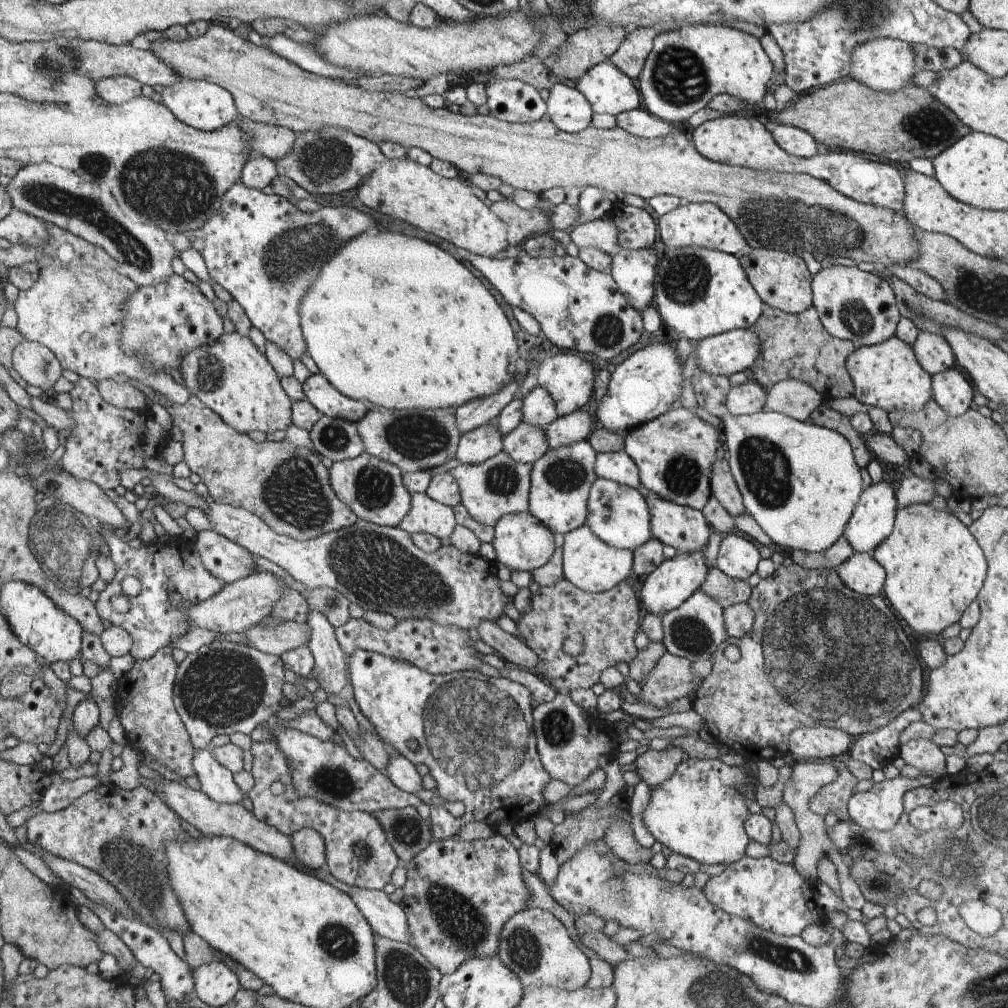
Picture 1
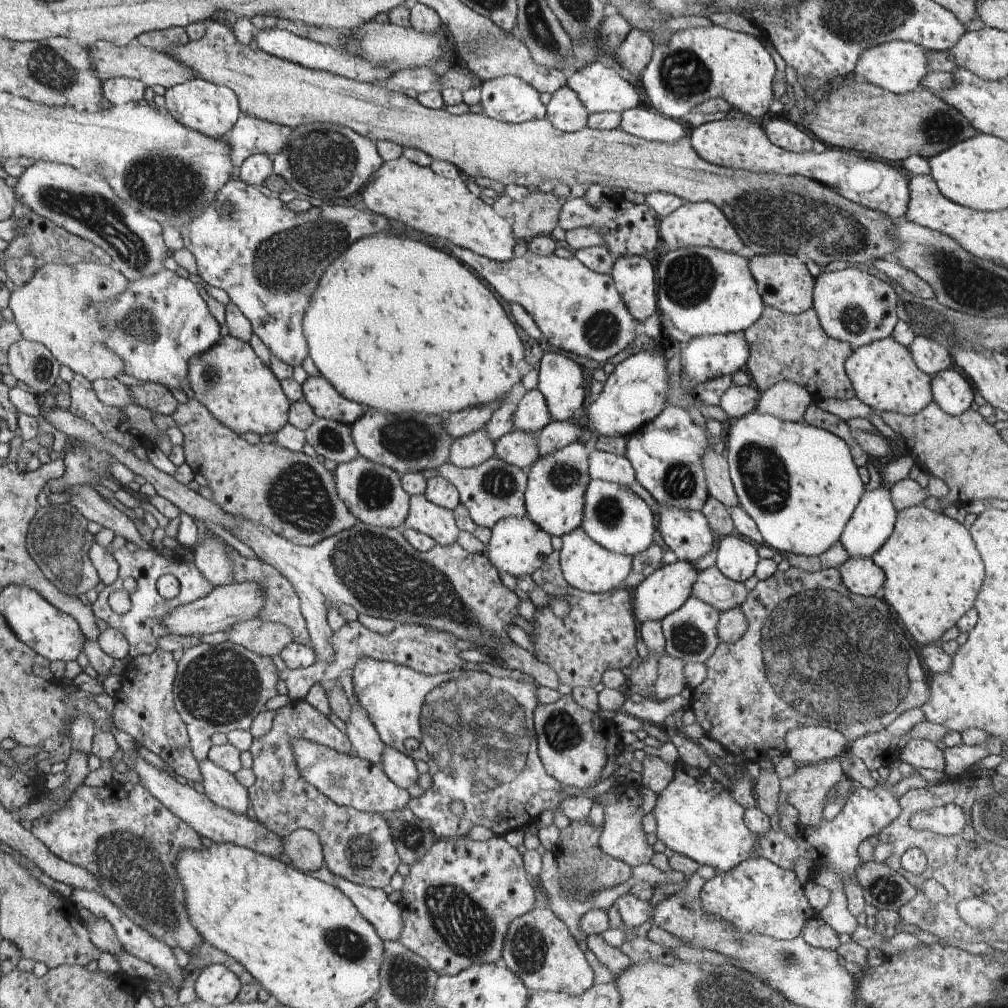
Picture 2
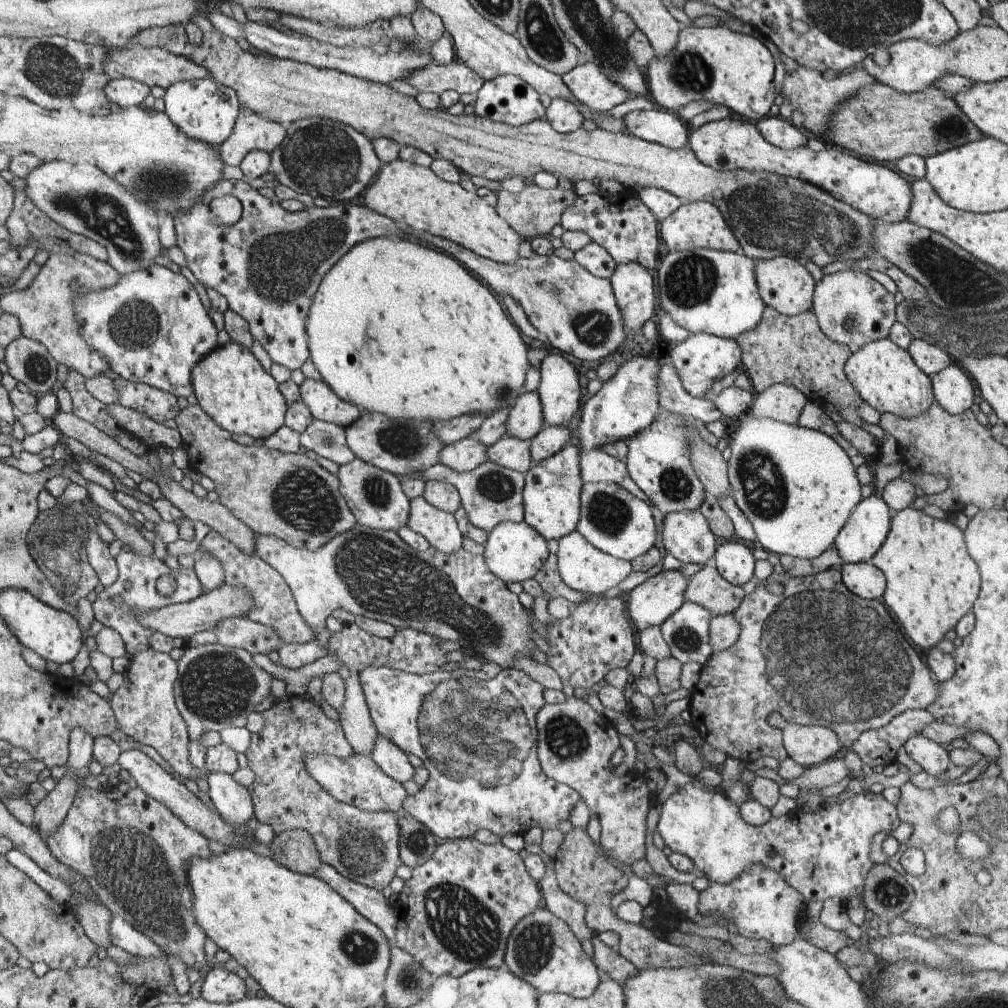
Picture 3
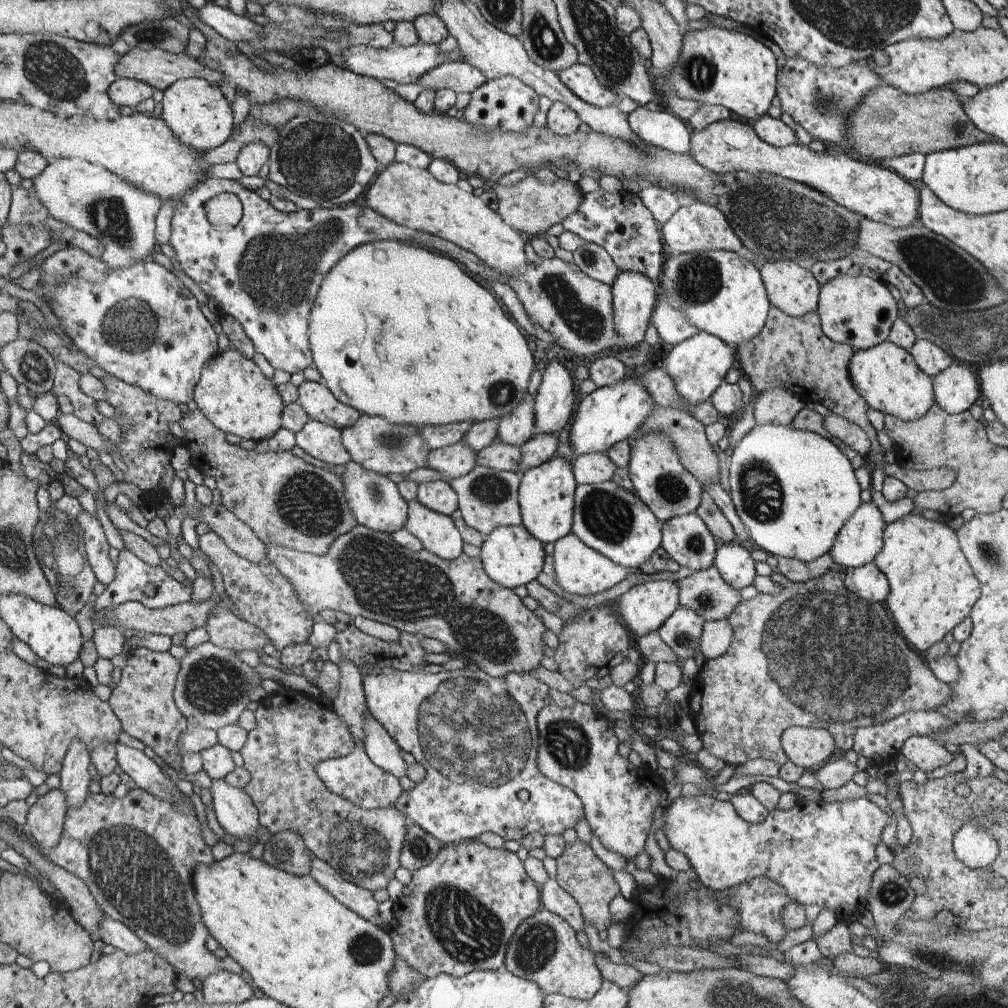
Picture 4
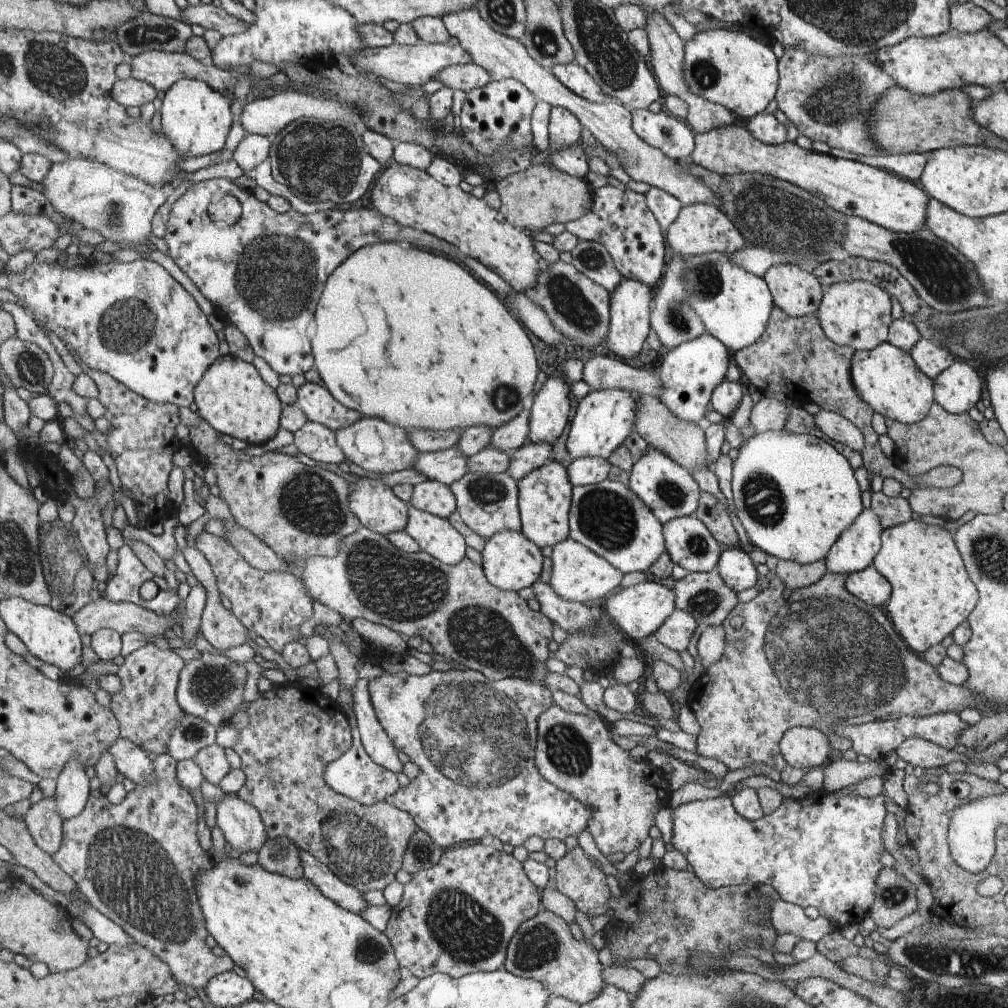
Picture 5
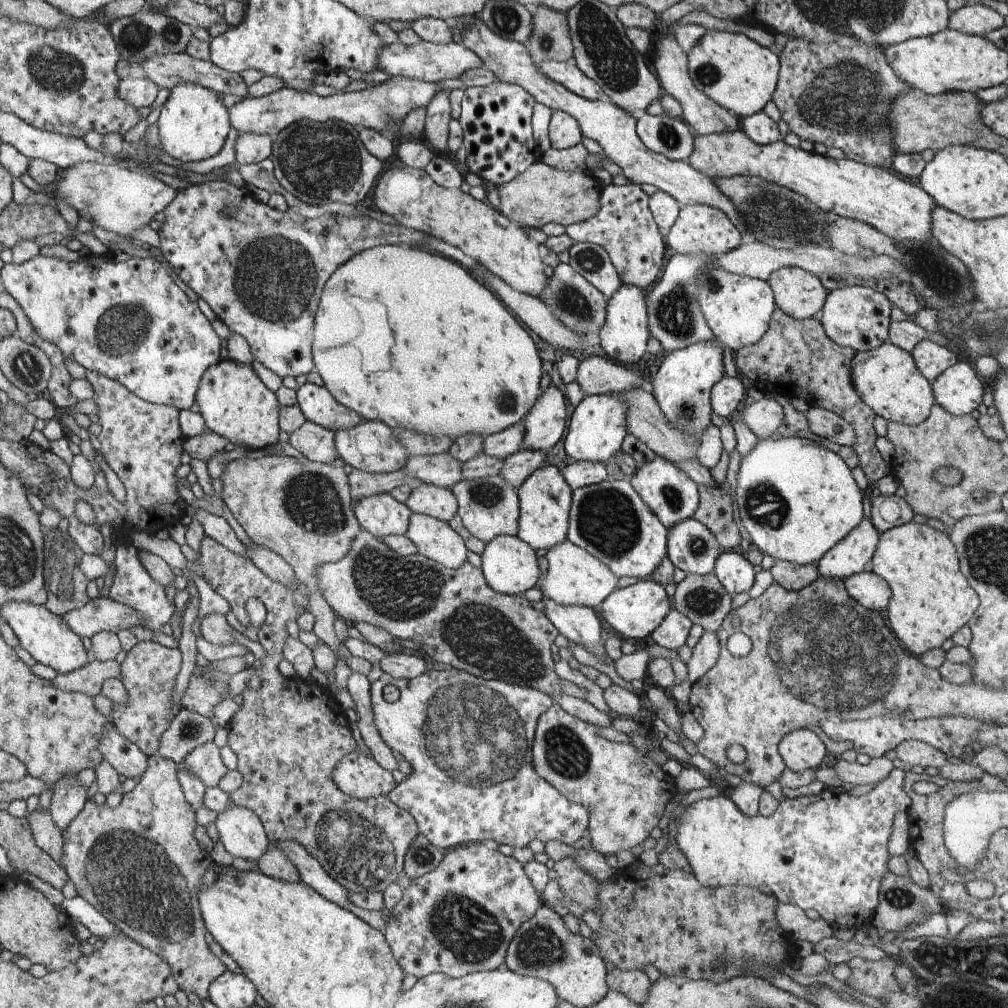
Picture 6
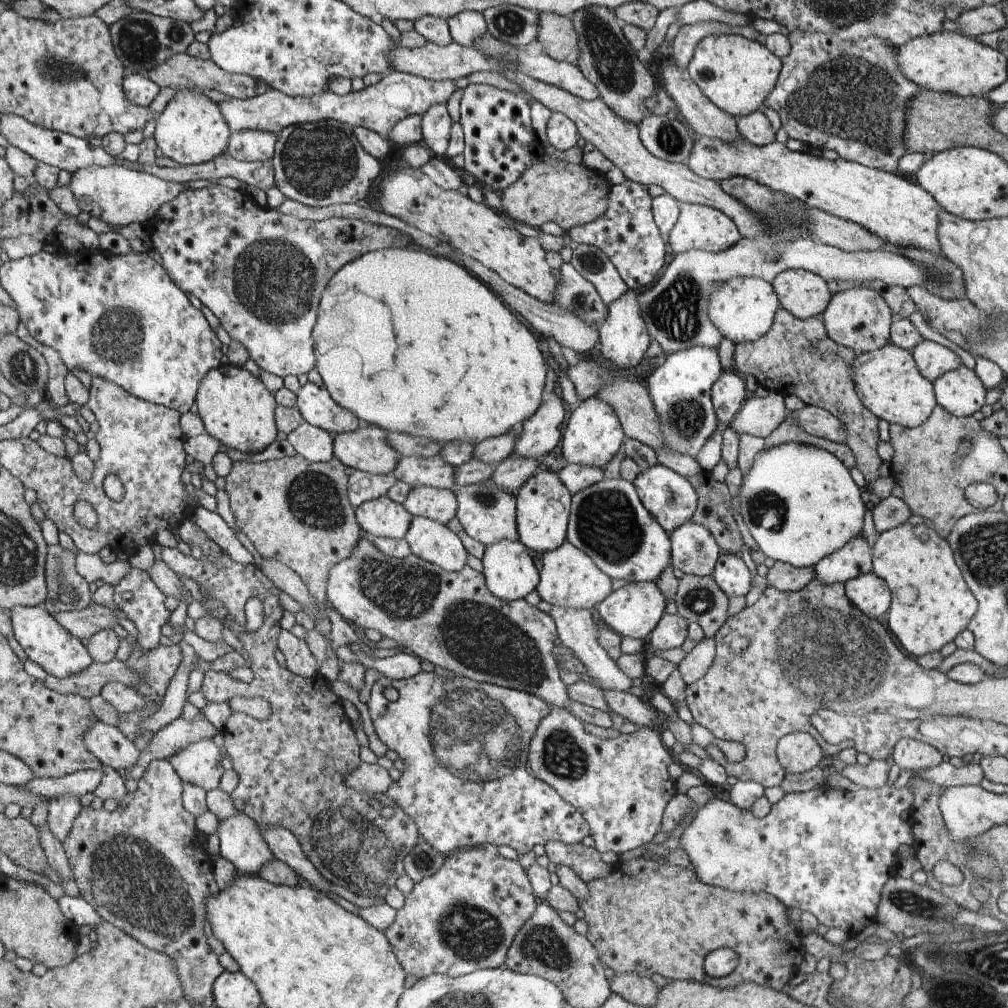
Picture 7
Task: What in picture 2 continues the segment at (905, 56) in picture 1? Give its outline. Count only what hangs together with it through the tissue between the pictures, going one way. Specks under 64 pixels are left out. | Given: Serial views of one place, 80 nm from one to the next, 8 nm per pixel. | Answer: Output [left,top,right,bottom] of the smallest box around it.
[854,40,928,93]

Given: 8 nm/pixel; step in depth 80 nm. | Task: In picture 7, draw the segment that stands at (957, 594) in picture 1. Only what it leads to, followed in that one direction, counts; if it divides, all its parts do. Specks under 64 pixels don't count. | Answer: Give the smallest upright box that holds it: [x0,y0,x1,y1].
[873,522,978,656]

